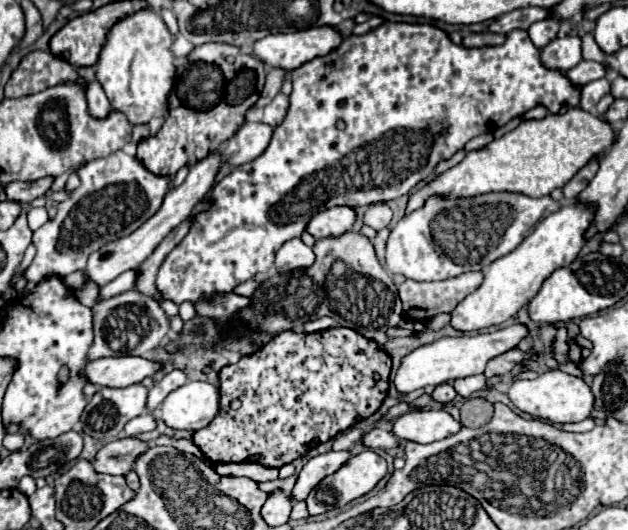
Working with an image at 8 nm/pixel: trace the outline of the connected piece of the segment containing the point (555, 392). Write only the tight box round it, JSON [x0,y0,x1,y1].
[508,369,594,425]

